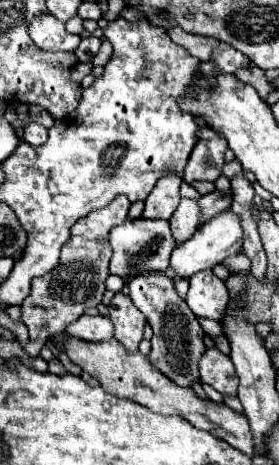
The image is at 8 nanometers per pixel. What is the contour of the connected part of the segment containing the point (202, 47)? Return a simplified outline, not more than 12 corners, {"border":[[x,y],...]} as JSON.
{"border":[[171,27],[173,43],[223,73],[249,65],[249,57],[219,39]]}

